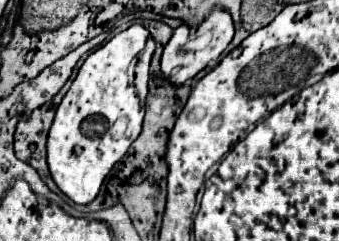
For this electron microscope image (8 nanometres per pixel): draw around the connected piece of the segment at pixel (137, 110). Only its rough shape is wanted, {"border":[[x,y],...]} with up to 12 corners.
{"border":[[155,39],[89,53],[47,135],[57,187],[91,203],[139,137]]}

